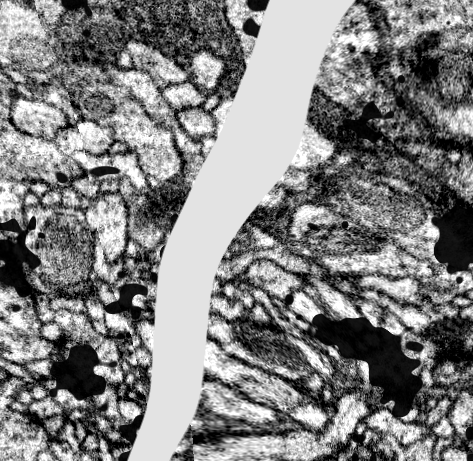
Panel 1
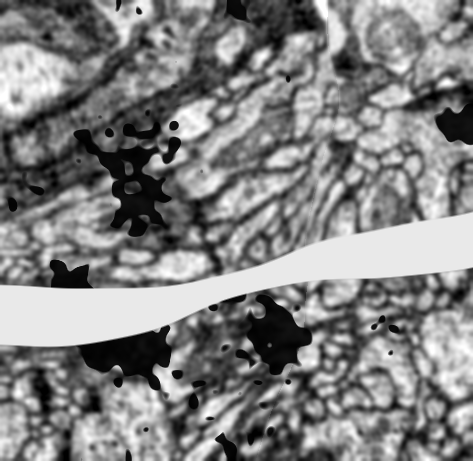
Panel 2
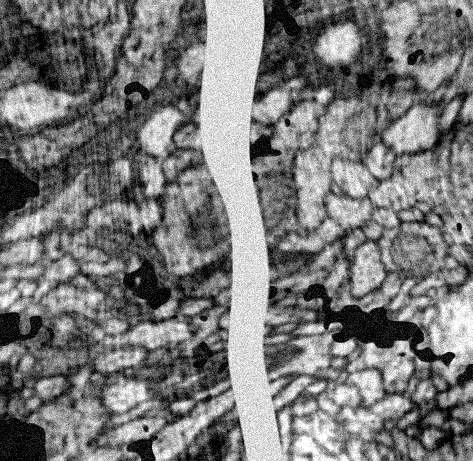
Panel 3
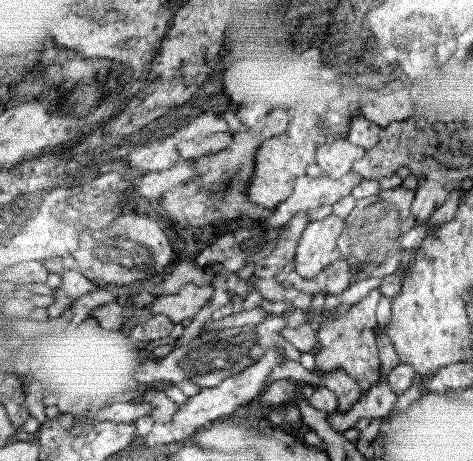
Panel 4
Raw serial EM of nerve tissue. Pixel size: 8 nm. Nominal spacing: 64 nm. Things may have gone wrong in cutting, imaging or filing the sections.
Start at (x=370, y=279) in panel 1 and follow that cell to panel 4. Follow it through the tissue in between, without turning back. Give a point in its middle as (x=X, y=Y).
(x=74, y=283)

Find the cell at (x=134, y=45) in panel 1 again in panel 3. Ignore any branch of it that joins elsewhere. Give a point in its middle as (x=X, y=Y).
(x=267, y=110)

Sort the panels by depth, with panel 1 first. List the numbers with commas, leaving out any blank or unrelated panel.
1, 4, 3, 2

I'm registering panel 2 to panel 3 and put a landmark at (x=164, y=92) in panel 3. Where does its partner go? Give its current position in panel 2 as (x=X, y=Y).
(x=202, y=80)

